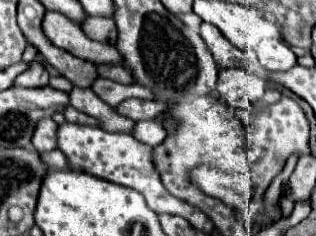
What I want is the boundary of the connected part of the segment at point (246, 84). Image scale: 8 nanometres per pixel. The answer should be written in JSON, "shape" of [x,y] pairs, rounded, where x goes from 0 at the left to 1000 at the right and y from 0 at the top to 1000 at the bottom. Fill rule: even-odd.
{"shape":[[[728,288],[690,314],[677,373],[722,449],[753,449],[753,424],[766,415],[810,432],[842,381],[842,339],[797,322],[766,288]]]}

